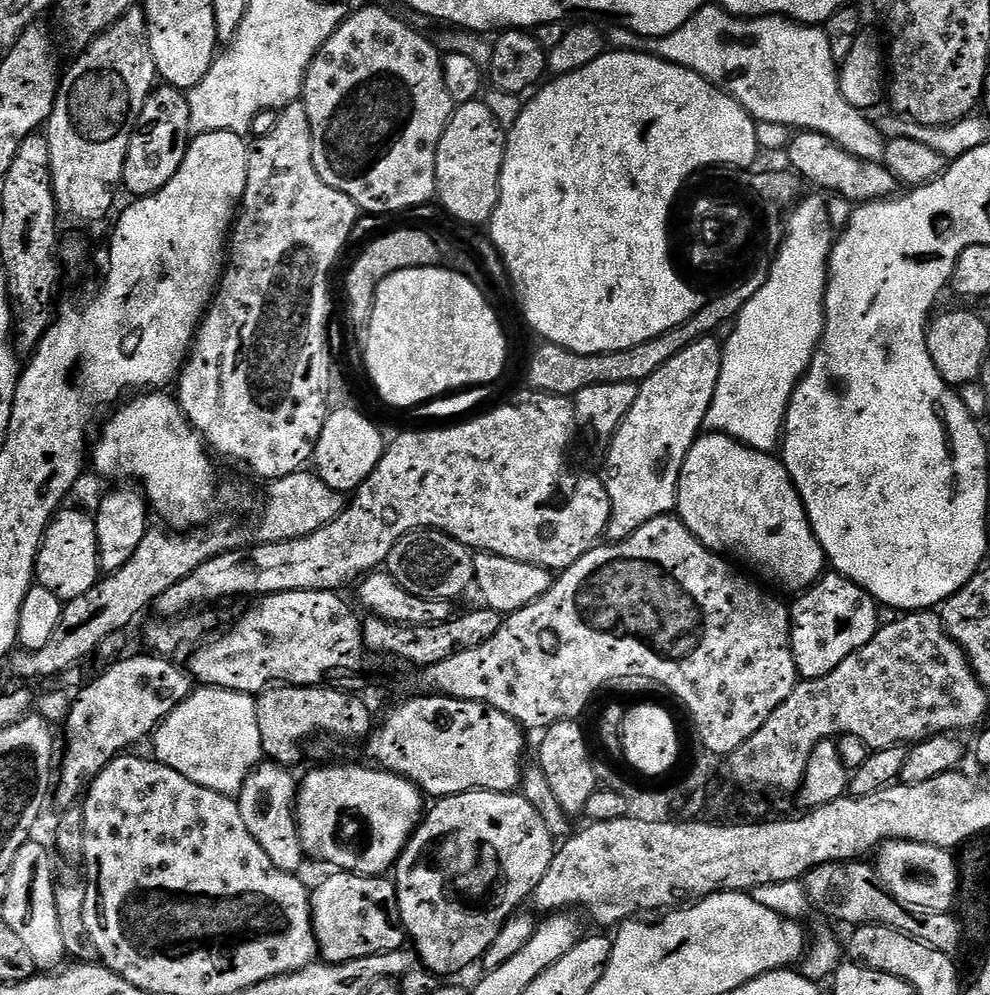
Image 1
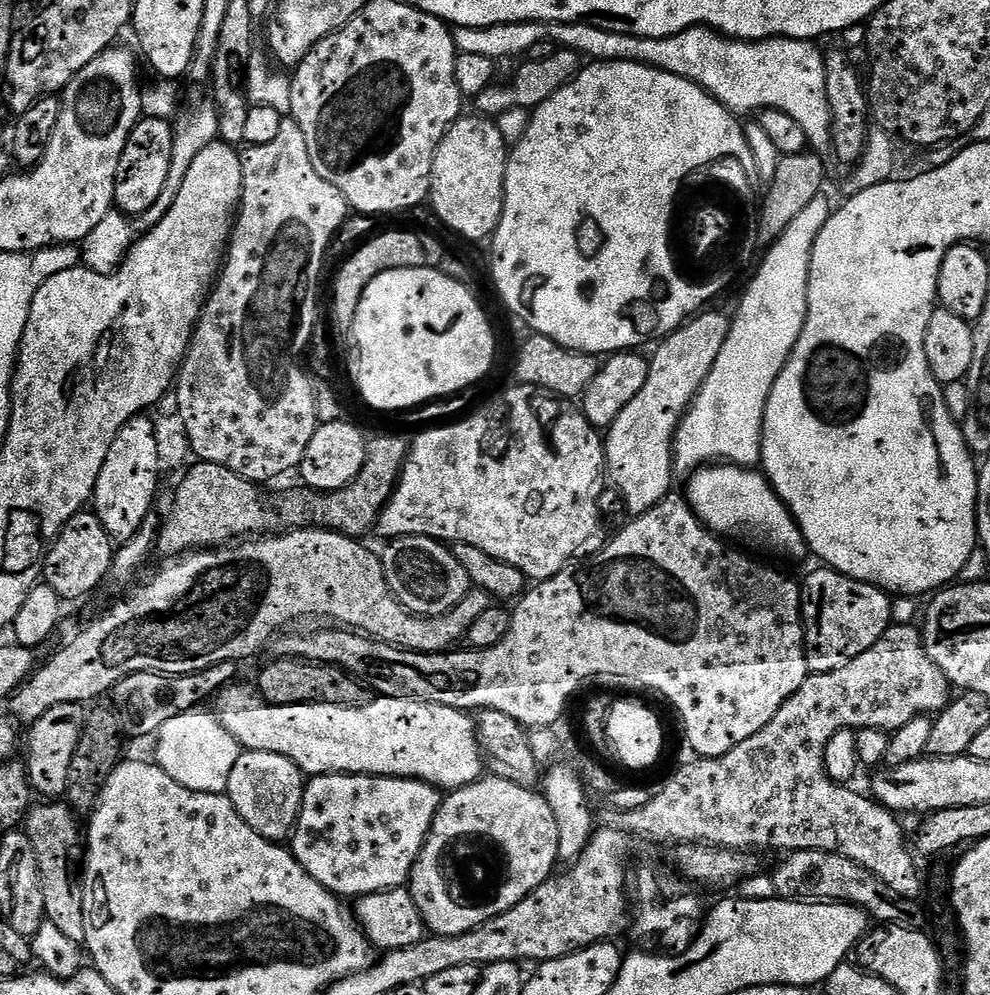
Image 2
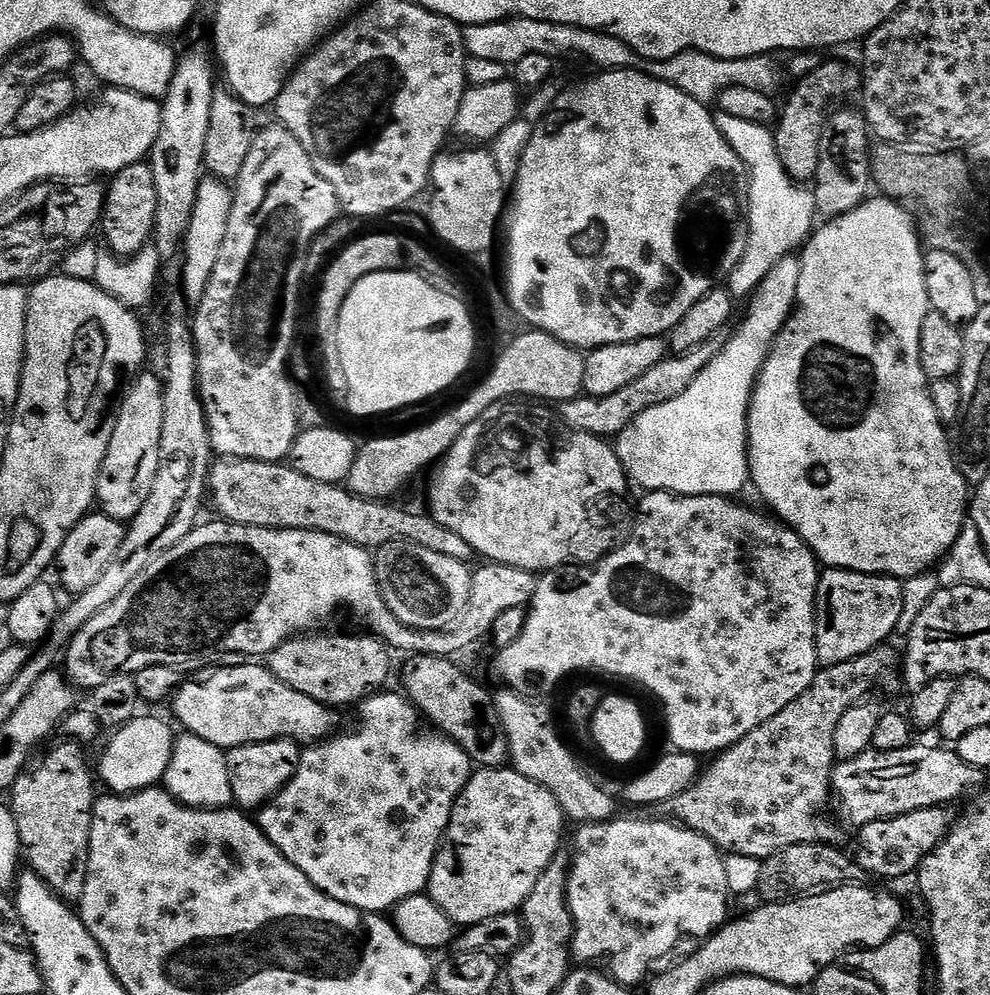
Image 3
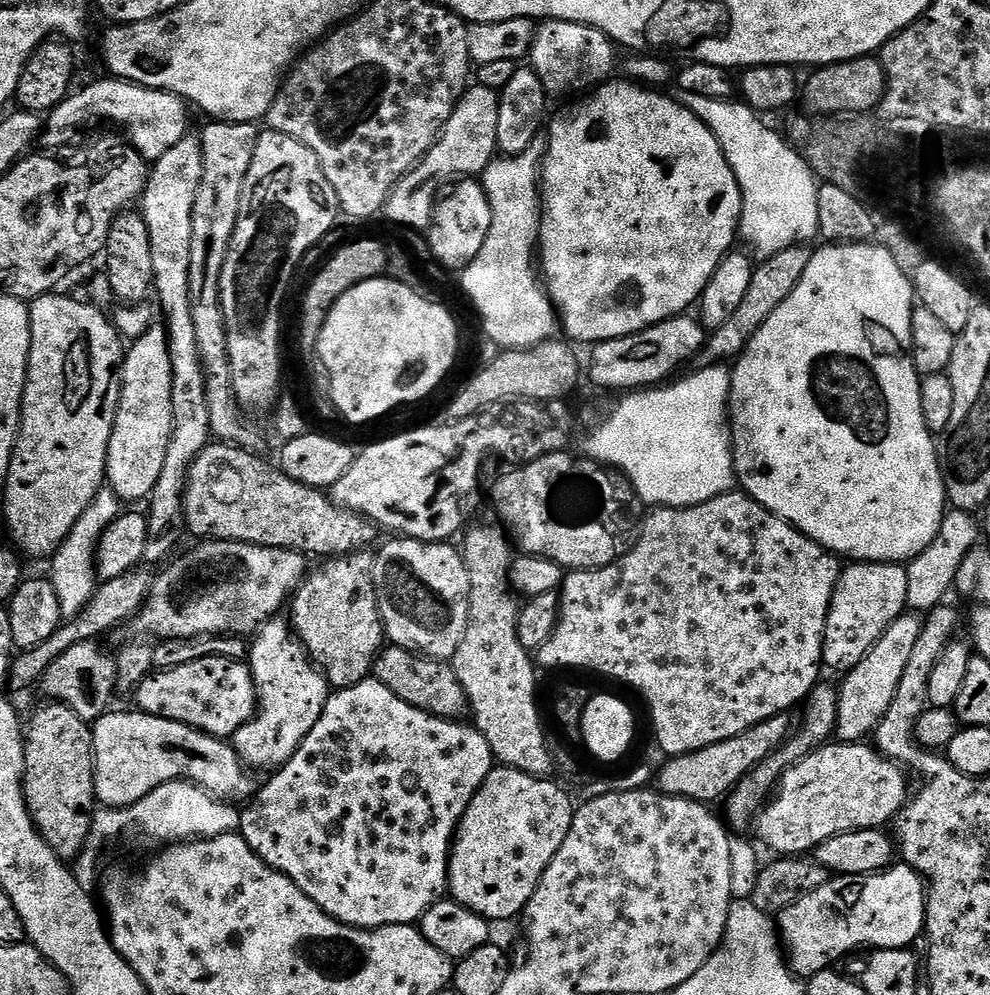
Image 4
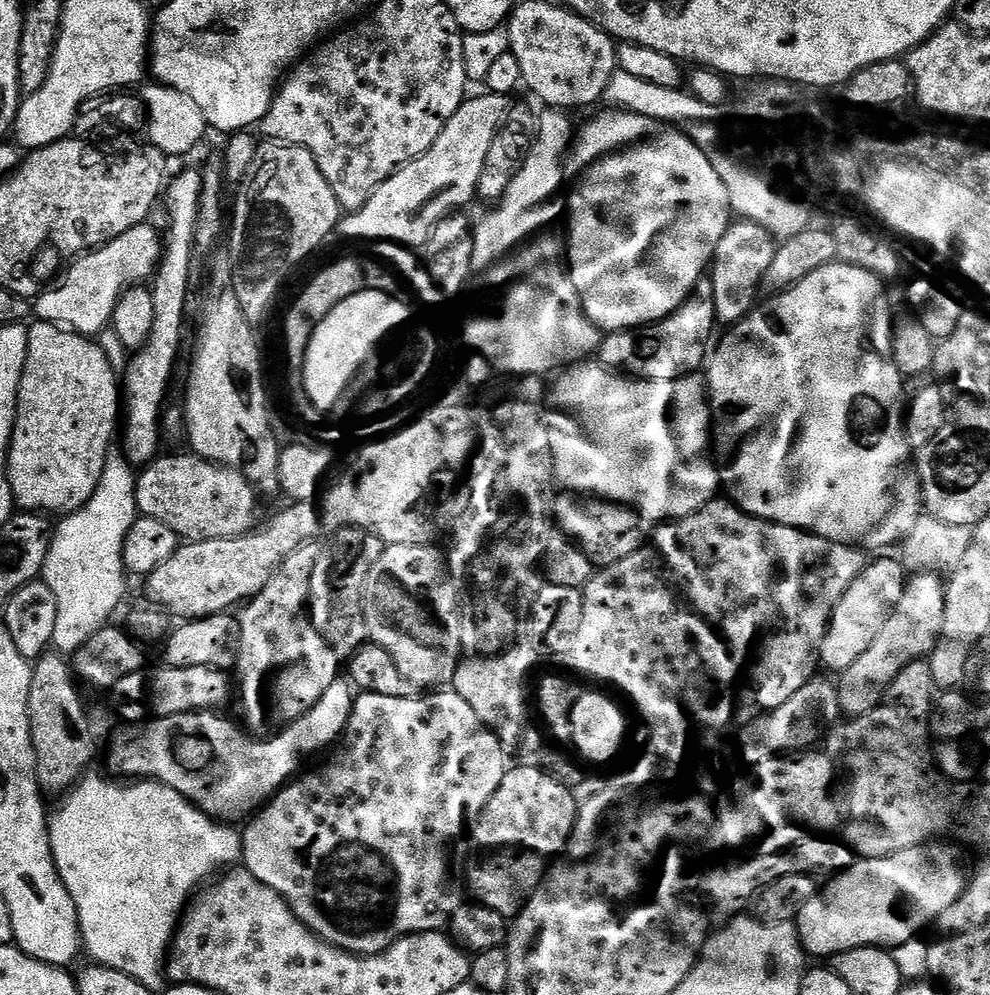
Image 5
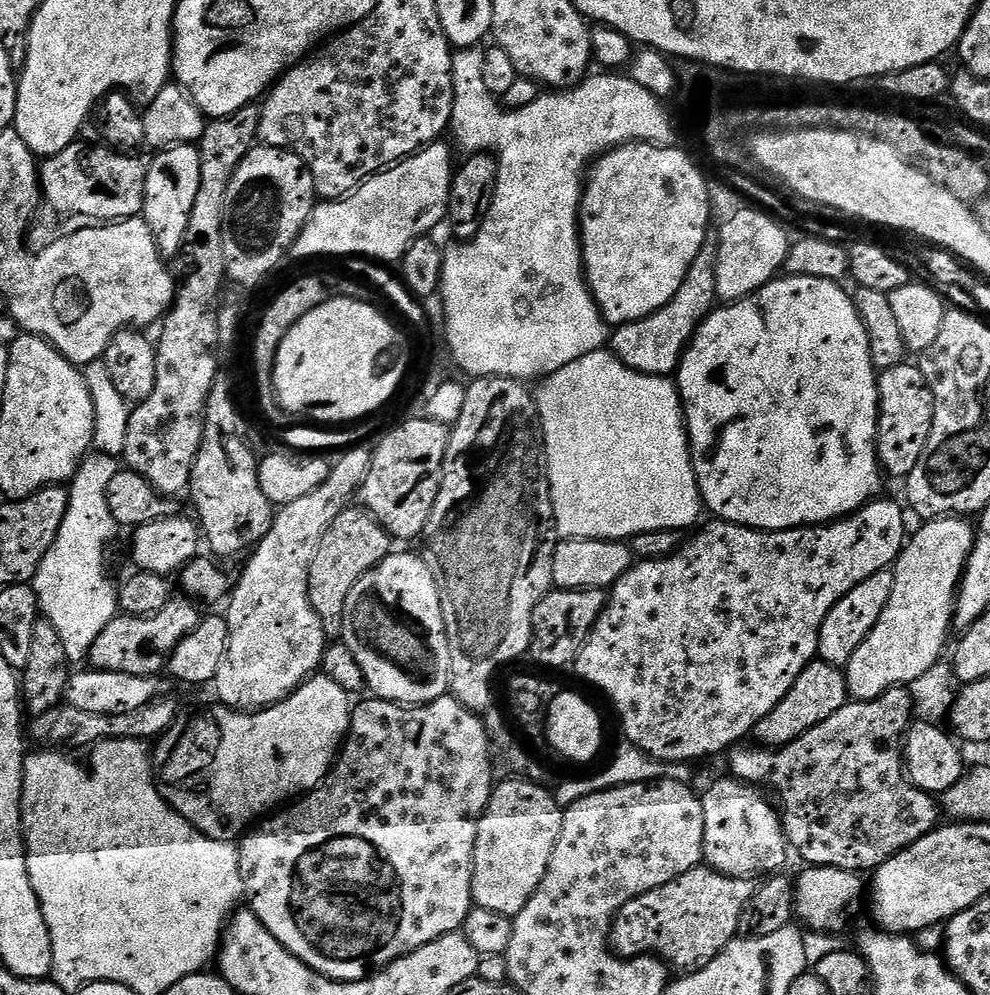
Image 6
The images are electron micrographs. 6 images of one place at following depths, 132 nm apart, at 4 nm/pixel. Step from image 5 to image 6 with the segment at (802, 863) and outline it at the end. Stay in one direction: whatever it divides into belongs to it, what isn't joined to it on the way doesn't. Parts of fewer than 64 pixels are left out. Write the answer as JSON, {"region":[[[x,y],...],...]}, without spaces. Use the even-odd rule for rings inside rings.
{"region":[[[701,866],[694,870],[686,870],[674,882],[666,882],[666,886],[658,886],[658,890],[650,890],[622,906],[618,914],[612,919],[612,935],[610,947],[617,956],[647,956],[655,954],[668,965],[669,969],[677,973],[687,974],[697,972],[714,958],[718,958],[720,951],[732,940],[737,939],[740,930],[742,910],[750,898],[754,898],[758,887],[755,879],[746,876],[727,876],[715,872],[713,868]]]}

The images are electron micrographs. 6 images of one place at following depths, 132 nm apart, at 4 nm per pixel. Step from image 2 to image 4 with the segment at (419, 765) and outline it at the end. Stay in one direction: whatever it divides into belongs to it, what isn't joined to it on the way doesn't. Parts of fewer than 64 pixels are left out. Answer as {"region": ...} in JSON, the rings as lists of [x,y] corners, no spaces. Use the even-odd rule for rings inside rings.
{"region":[[[211,654],[173,668],[153,671],[137,686],[134,699],[139,711],[182,722],[221,738],[232,737],[254,715],[254,689],[247,663]]]}

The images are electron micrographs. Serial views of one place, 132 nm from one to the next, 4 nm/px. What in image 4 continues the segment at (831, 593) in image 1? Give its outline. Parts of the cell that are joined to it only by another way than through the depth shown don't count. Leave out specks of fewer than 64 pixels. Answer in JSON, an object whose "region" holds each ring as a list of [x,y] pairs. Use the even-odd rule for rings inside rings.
{"region":[[[849,563],[832,589],[832,601],[824,627],[823,667],[846,674],[858,666],[885,630],[899,616],[905,615],[907,608],[907,567],[904,564]]]}

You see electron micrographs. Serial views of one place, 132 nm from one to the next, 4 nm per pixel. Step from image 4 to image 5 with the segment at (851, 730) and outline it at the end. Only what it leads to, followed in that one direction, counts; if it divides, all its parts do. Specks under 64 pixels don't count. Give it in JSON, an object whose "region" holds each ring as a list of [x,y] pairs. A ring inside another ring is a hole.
{"region":[[[931,572],[913,575],[905,583],[898,606],[890,614],[886,626],[882,626],[878,638],[874,638],[870,650],[866,650],[866,654],[862,654],[854,666],[839,673],[840,710],[845,717],[861,716],[878,707],[885,690],[891,686],[894,678],[898,678],[901,670],[910,666],[910,662],[925,659],[934,650],[942,630],[944,586],[945,581]]]}

